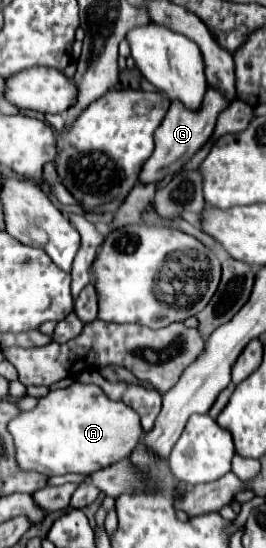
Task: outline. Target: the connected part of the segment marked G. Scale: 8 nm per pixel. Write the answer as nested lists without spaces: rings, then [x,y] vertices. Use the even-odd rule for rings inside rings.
[[[208,85],[206,95],[202,99],[202,105],[198,109],[188,109],[184,107],[180,101],[172,101],[170,109],[162,121],[162,125],[156,129],[154,133],[154,141],[156,141],[156,149],[150,155],[150,159],[142,165],[140,171],[140,181],[150,183],[154,179],[164,179],[166,175],[178,171],[182,167],[182,163],[186,163],[212,135],[214,127],[216,127],[216,119],[218,115],[230,105],[230,99],[216,87]]]

